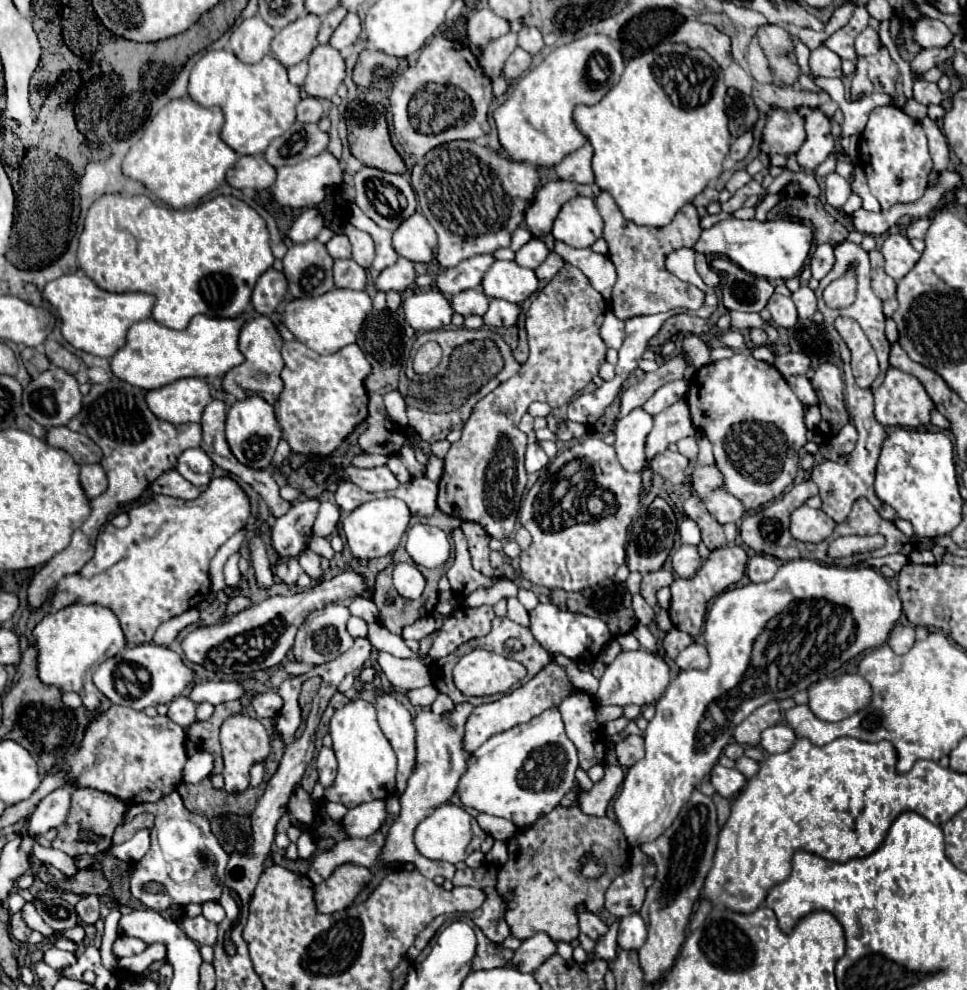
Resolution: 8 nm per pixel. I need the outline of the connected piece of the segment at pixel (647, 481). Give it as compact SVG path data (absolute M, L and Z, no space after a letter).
M677 402L673 406L669 406L667 410L663 410L661 414L655 416L655 424L653 430L647 436L645 442L645 468L641 470L641 492L647 494L653 482L653 470L651 470L651 460L667 450L669 442L679 442L681 438L687 436L695 436L697 430L693 430L693 422L689 422L689 412L685 412L685 402Z

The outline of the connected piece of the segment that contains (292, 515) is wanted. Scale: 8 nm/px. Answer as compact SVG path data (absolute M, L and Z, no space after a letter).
M305 498L301 502L295 502L285 516L275 520L271 538L273 548L281 558L293 558L305 548L319 512L319 504L321 502L317 498Z

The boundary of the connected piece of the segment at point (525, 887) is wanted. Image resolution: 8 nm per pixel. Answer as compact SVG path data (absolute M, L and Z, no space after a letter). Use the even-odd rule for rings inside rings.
M555 806L549 814L541 816L537 820L537 824L533 824L529 830L517 832L511 840L507 840L507 848L509 848L509 860L499 870L497 892L499 892L501 900L507 904L505 920L515 938L525 940L537 932L545 932L553 942L575 940L579 934L577 916L575 916L577 902L587 902L587 910L595 912L607 926L611 926L617 920L603 906L603 894L611 884L611 872L615 878L615 876L623 874L629 866L629 844L615 820L611 820L607 816L603 816L603 818L587 816L577 806L569 806L569 808ZM587 856L591 856L599 864L603 864L605 874L601 874L599 878L585 878L581 872L583 872L583 864L587 862Z

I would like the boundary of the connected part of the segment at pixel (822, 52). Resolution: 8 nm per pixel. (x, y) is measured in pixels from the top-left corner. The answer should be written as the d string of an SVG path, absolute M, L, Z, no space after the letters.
M815 48L811 50L811 58L809 58L809 66L811 66L811 76L813 78L841 78L841 58L831 52L829 48Z

